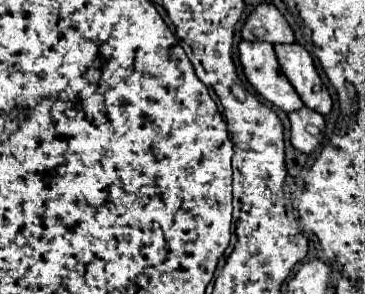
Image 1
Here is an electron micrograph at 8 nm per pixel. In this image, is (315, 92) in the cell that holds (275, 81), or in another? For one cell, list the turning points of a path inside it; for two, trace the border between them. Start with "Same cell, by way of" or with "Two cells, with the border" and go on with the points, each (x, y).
Two cells, with the border (274, 46), (282, 73), (288, 78), (292, 87), (296, 89), (305, 106)

